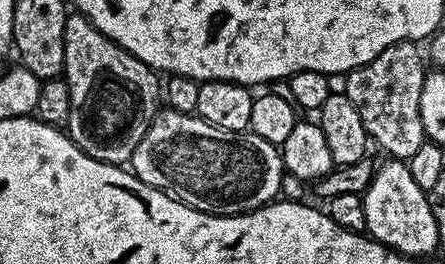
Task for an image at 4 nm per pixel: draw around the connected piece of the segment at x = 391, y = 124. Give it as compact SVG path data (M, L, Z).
M397 42L392 44L392 48L384 48L380 56L368 60L368 64L358 66L346 75L345 94L352 104L356 104L360 120L364 120L367 139L387 150L390 153L387 155L394 160L409 160L419 150L420 144L427 141L420 120L420 92L424 88L428 66L423 51L421 54L418 49L419 43Z

